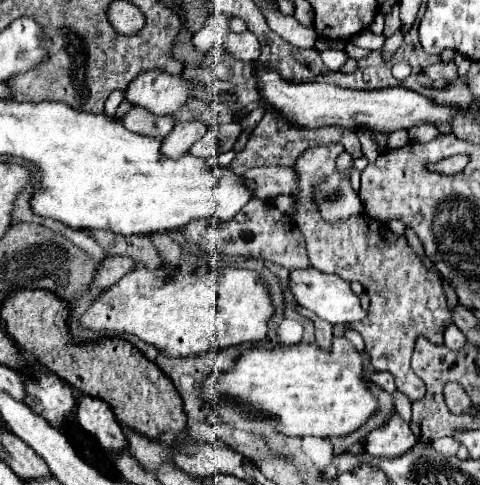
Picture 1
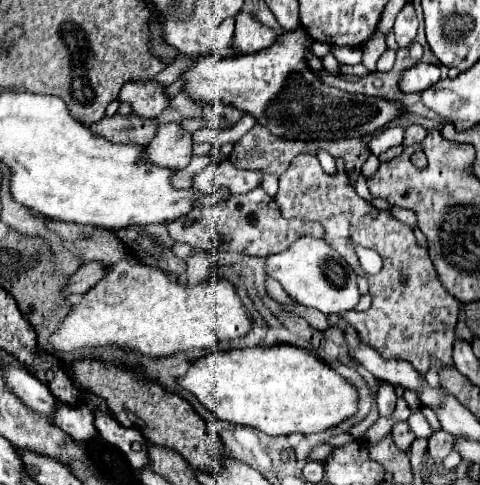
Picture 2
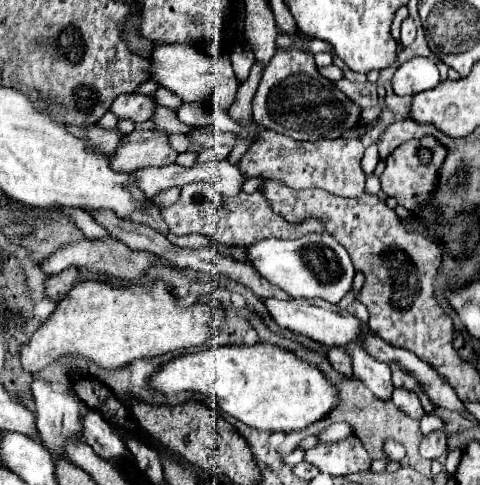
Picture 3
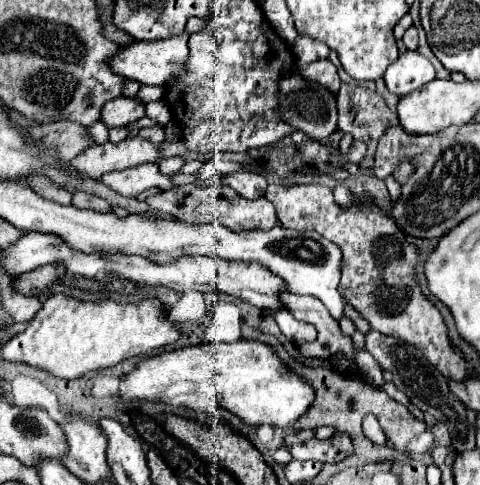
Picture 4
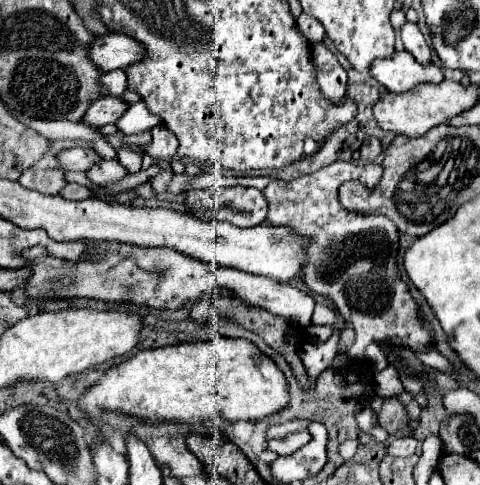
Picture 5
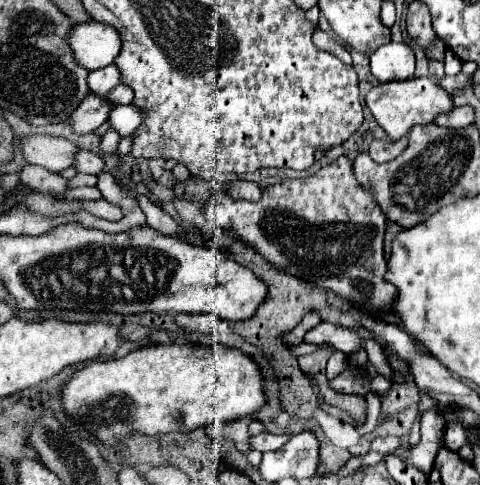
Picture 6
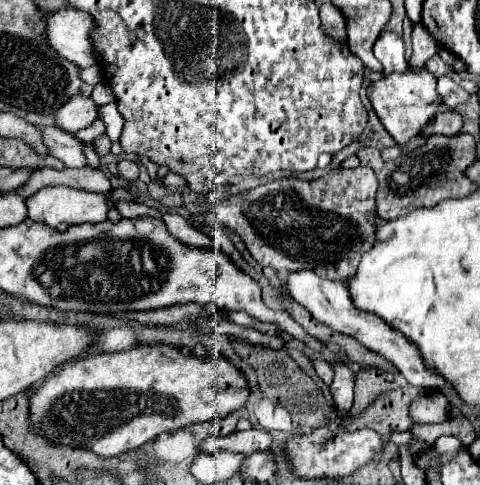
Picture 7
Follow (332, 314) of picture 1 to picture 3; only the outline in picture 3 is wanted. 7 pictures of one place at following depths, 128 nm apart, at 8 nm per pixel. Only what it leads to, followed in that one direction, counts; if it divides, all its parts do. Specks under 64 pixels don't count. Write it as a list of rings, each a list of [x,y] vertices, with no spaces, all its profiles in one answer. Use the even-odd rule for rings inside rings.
[[[308,232],[296,240],[276,240],[268,238],[256,242],[248,248],[248,254],[254,262],[254,268],[260,276],[264,276],[270,284],[282,288],[292,298],[320,298],[330,304],[338,304],[352,290],[354,282],[354,264],[348,252],[328,234]]]

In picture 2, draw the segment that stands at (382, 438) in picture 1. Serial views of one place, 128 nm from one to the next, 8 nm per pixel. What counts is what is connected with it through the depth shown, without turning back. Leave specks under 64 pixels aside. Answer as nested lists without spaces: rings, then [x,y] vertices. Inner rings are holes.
[[[380,382],[378,386],[378,416],[380,418],[390,418],[394,414],[394,406],[396,406],[396,394],[394,388],[386,382]],[[394,422],[392,424],[392,430],[390,430],[390,436],[392,436],[392,440],[396,442],[396,446],[400,448],[400,450],[408,450],[410,448],[410,444],[414,442],[414,432],[410,430],[410,426],[408,426],[408,422]]]

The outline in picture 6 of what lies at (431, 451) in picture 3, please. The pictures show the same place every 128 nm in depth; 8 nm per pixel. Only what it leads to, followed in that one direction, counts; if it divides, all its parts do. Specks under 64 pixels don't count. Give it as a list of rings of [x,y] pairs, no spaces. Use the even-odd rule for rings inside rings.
[[[386,436],[386,438],[382,438],[382,440],[374,440],[372,442],[372,450],[376,450],[376,452],[380,452],[380,454],[394,454],[398,448],[402,446],[402,438],[398,438],[398,436]]]

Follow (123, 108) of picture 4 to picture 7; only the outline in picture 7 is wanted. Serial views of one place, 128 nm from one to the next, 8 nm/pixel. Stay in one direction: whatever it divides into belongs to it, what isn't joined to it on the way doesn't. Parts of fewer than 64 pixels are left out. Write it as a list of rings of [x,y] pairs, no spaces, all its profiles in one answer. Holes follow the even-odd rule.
[[[74,96],[68,100],[58,112],[56,112],[56,122],[62,130],[76,134],[82,128],[88,128],[94,120],[98,120],[98,106],[92,102],[88,96]]]

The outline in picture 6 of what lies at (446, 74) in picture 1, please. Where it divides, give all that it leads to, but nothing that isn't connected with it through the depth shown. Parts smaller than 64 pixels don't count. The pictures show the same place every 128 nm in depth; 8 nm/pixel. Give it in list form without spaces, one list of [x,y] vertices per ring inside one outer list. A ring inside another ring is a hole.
[[[402,42],[384,44],[370,56],[370,70],[382,84],[392,80],[412,80],[414,64],[414,52]],[[446,52],[444,68],[446,68],[446,74],[448,74],[448,76],[456,76],[456,74],[460,74],[460,70],[462,70],[462,62],[460,62],[460,60],[456,60],[456,56],[454,56],[454,54]]]

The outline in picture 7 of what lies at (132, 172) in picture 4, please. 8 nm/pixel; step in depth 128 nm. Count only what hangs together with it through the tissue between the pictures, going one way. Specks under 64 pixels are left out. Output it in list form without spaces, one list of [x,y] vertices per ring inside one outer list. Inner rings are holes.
[[[38,126],[44,134],[44,144],[48,146],[50,154],[56,156],[58,160],[64,162],[68,168],[84,168],[86,166],[86,156],[84,156],[84,146],[80,140],[76,140],[72,134],[50,128],[50,126]]]

